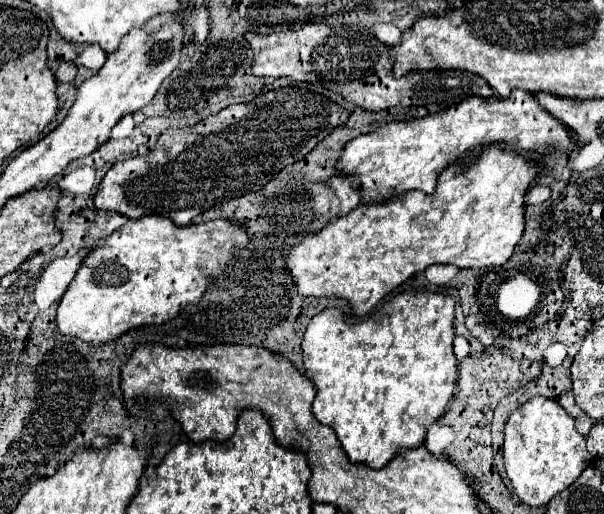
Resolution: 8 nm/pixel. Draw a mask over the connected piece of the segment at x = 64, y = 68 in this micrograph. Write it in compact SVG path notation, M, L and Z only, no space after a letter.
M61 62L59 68L57 68L57 72L55 72L55 78L57 78L59 84L63 84L63 82L71 82L75 76L77 76L77 66L75 66L75 62L73 62L73 64L69 64L69 62Z

